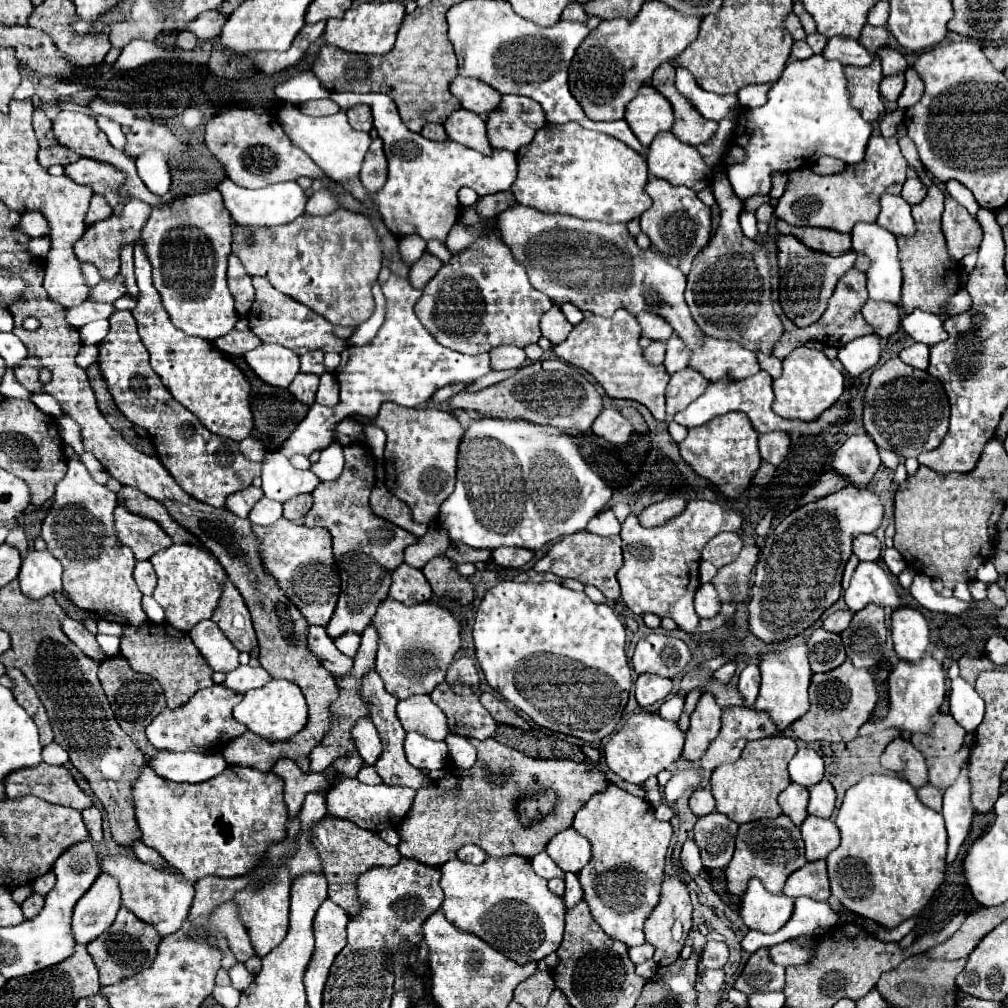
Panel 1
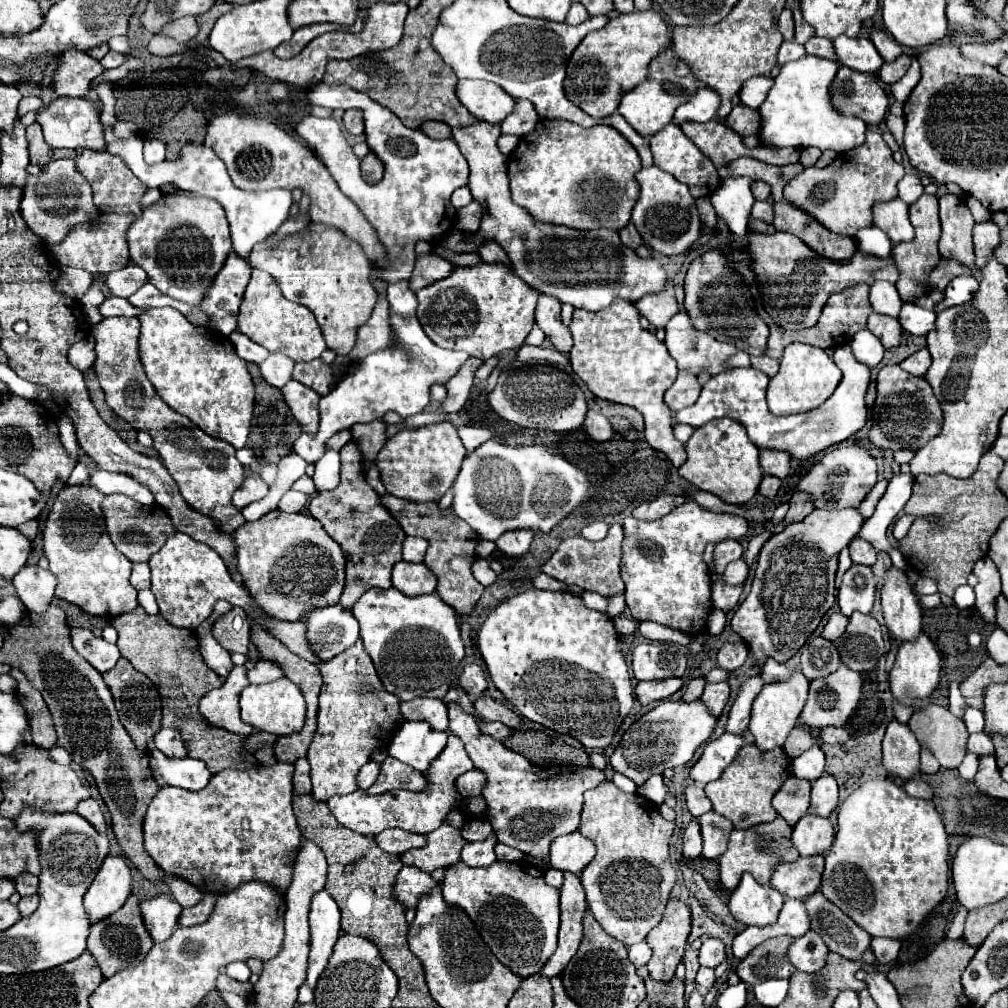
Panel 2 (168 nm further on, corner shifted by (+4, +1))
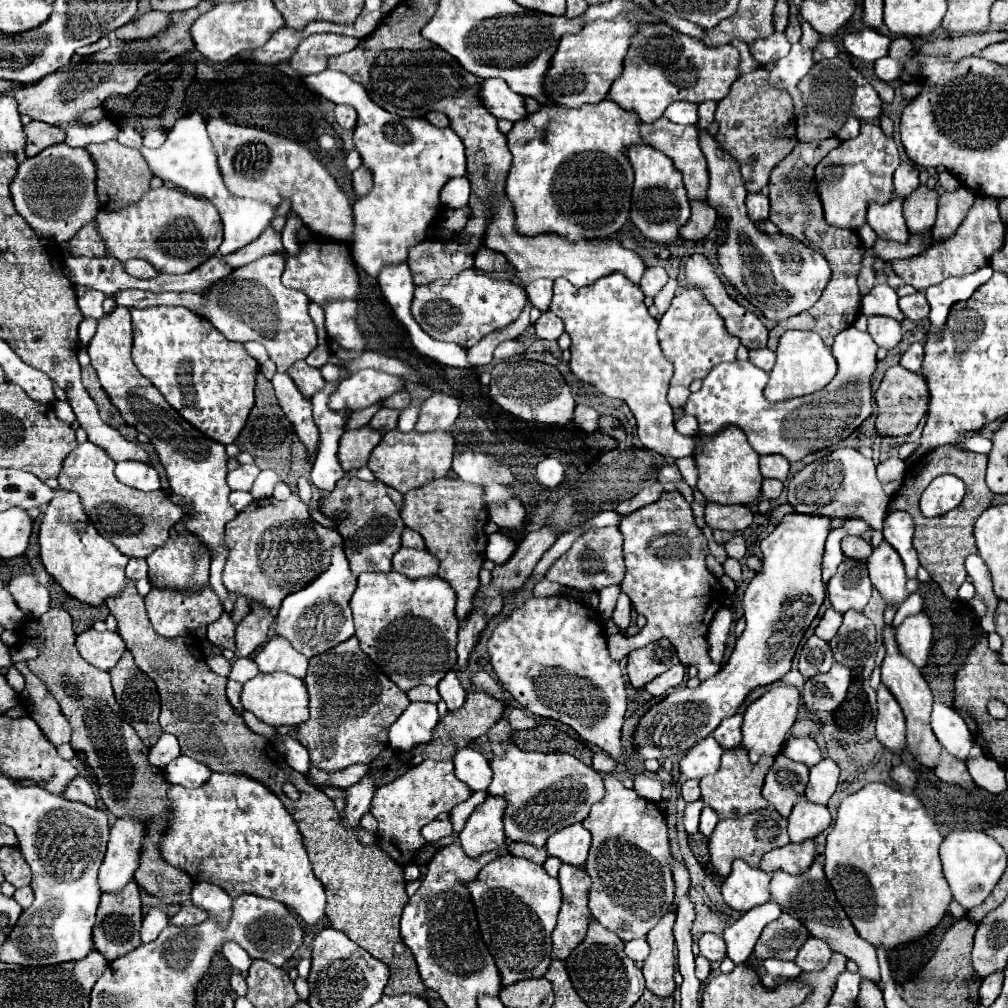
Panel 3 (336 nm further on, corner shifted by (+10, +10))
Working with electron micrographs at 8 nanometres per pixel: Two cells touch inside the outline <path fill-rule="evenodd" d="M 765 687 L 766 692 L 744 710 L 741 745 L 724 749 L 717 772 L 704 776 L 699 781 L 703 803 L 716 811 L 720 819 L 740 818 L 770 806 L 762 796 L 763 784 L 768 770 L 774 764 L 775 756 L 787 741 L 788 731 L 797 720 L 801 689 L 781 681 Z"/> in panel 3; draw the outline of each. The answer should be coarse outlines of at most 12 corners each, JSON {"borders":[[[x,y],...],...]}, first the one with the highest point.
{"borders":[[[781,681],[743,714],[749,760],[776,756],[793,728],[801,689]],[[743,746],[724,749],[699,781],[720,819],[769,807],[762,788],[775,756],[756,764]]]}

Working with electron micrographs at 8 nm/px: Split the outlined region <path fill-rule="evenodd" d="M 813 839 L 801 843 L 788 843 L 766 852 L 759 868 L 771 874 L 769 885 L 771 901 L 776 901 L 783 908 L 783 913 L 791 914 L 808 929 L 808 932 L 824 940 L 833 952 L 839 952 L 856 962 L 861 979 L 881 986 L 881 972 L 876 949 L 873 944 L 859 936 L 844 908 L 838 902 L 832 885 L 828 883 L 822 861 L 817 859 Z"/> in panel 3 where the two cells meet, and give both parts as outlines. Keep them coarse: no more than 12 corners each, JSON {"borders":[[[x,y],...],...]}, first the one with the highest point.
{"borders":[[[815,842],[766,852],[759,868],[767,874],[807,872],[817,858]],[[816,859],[771,873],[771,901],[881,986],[873,944],[859,936]]]}

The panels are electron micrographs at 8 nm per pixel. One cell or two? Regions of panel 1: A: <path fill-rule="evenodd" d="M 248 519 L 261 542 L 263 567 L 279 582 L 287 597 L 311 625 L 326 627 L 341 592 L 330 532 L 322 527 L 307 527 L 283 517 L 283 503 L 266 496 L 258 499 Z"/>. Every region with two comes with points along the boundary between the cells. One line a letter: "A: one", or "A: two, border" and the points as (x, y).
A: two, border (282, 517), (268, 525), (253, 525)

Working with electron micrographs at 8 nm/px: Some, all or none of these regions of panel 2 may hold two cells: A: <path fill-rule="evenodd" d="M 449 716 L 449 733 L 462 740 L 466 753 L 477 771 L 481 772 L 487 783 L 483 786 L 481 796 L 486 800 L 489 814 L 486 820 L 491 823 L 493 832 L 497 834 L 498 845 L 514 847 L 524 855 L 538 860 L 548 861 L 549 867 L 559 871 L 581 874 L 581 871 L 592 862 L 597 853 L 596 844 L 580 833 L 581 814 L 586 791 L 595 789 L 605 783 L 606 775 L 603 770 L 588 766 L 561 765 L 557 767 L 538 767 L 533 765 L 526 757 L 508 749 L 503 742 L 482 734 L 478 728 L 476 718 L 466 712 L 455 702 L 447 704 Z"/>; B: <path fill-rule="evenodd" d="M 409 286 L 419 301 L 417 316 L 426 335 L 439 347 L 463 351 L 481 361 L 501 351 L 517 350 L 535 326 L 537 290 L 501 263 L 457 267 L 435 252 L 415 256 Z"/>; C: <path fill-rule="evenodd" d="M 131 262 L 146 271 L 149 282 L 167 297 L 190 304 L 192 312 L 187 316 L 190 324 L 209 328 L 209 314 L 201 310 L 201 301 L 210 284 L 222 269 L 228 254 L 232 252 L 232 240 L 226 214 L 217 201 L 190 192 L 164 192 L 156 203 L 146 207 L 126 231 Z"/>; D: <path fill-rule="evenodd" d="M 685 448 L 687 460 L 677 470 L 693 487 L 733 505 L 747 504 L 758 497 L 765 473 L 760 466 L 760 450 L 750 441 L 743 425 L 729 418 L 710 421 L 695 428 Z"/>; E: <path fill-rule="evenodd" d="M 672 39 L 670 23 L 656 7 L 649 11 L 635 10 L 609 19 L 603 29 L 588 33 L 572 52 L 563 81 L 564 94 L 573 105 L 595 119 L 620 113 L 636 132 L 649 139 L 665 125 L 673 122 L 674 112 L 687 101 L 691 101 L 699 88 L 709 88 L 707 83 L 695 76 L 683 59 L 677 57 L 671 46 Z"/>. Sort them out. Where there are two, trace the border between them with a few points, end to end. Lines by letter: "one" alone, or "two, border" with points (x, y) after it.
A: two, border (578, 830), (558, 836), (550, 844), (548, 860)
B: two, border (457, 268), (444, 278), (414, 291)
C: one
D: one
E: two, border (670, 46), (668, 45), (664, 48), (647, 65), (646, 76), (619, 99), (617, 111)

